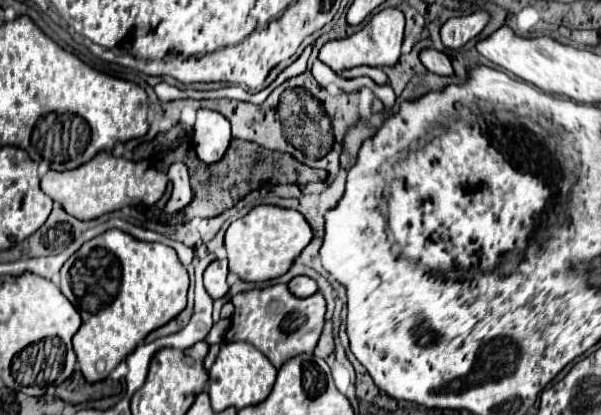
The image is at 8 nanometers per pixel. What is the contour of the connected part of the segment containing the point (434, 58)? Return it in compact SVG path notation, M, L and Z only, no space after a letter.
M424 48L420 52L420 60L426 66L426 70L434 72L434 74L444 74L444 76L452 76L452 64L450 58L434 48Z

